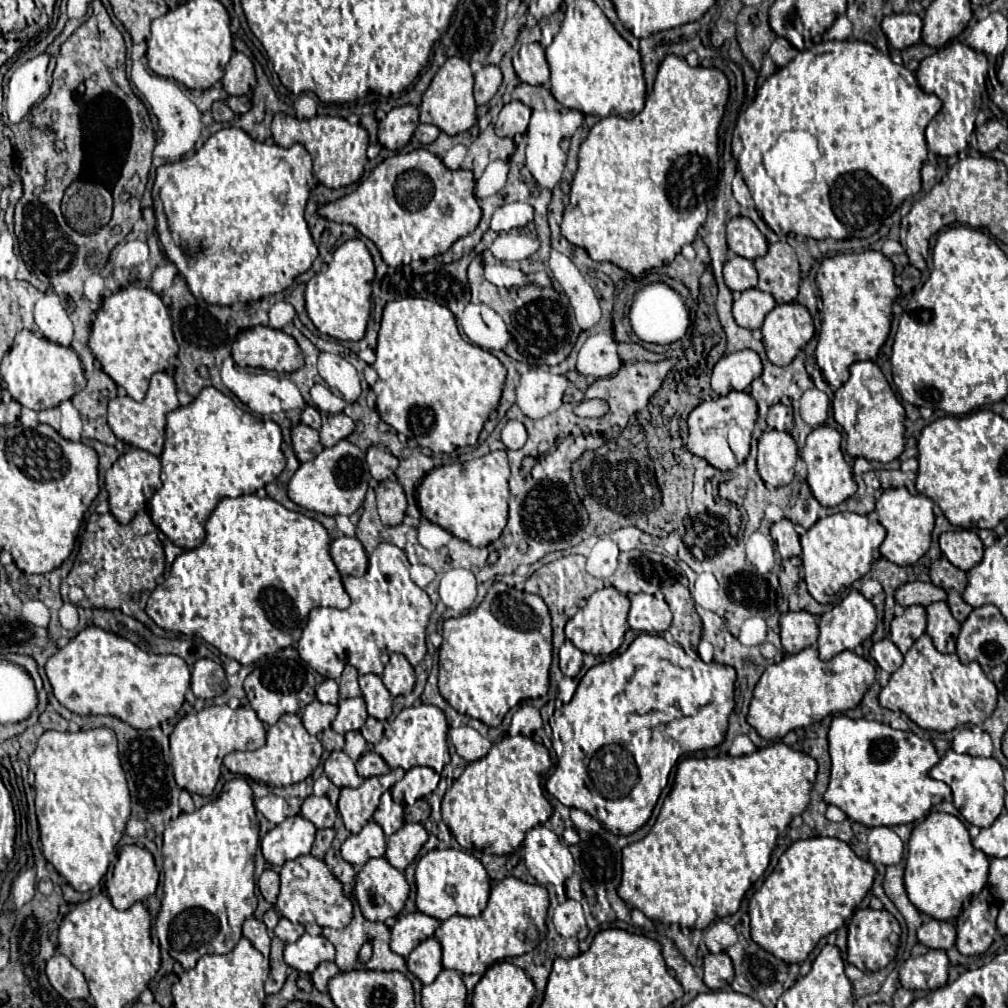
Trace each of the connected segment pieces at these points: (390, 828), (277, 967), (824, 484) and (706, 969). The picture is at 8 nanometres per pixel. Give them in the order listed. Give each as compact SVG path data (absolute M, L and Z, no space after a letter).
M385 791L381 795L381 803L373 815L373 821L377 821L383 827L385 837L391 837L405 823L403 821L403 807L391 799L389 791Z
M273 937L273 943L271 943L271 975L269 977L273 977L279 983L279 989L283 987L285 977L287 977L287 965L283 961L283 949L285 949L285 943L279 937Z
M819 425L813 429L807 437L807 443L801 451L801 459L807 463L807 483L815 495L815 499L825 507L835 507L843 503L847 497L851 497L857 491L853 469L845 463L841 453L841 433L829 425Z
M709 953L703 959L703 981L709 989L725 989L733 981L733 965L727 953Z

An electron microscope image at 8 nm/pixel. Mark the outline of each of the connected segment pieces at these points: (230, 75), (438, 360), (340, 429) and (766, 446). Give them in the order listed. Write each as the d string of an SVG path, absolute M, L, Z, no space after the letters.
M233 53L223 75L223 89L229 95L249 95L257 85L253 63L243 53Z
M421 297L389 301L383 309L375 355L373 369L379 379L373 385L373 391L377 395L377 413L385 423L433 453L451 453L459 447L477 443L491 409L495 409L501 399L507 369L495 355L459 335L455 315L445 305Z
M337 413L337 415L329 415L321 427L321 443L323 447L333 447L337 441L347 439L353 433L353 419L347 417L345 413Z
M765 431L761 435L757 469L769 489L783 487L793 481L793 467L798 459L798 447L789 433Z

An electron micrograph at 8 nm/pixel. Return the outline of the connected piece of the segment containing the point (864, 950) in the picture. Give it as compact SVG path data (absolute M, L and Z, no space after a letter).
M857 909L851 923L849 923L849 943L847 943L847 961L855 967L859 967L861 971L877 971L883 969L895 955L897 955L897 947L899 947L899 935L901 935L901 927L897 923L897 919L881 909Z

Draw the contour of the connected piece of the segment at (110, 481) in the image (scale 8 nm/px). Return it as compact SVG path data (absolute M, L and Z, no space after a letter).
M133 449L129 453L121 455L113 467L105 475L105 489L109 493L109 509L121 523L129 523L133 515L145 507L145 500L151 499L151 495L161 487L161 465L159 457L143 451L143 449Z

